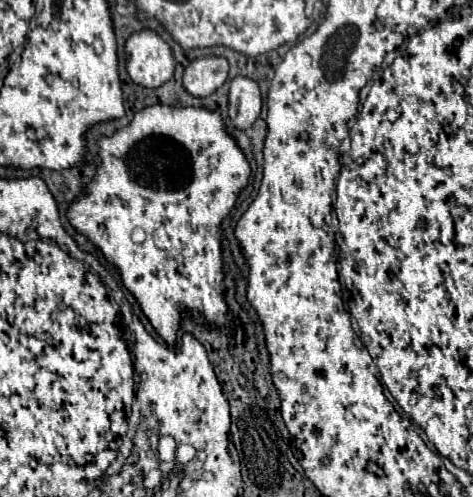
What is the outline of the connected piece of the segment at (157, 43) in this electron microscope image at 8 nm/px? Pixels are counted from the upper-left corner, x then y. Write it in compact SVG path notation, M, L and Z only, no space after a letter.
M153 30L133 34L127 44L127 74L143 88L159 88L173 78L175 60L169 44Z

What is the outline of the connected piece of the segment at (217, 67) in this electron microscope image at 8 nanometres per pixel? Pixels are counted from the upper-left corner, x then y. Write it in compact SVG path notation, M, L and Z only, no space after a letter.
M201 58L191 62L183 74L183 86L191 96L205 98L227 80L229 64L225 58Z

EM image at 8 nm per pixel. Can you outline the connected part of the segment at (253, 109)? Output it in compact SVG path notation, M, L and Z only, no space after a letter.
M237 76L229 88L229 120L239 130L249 130L261 112L261 90L257 82Z

